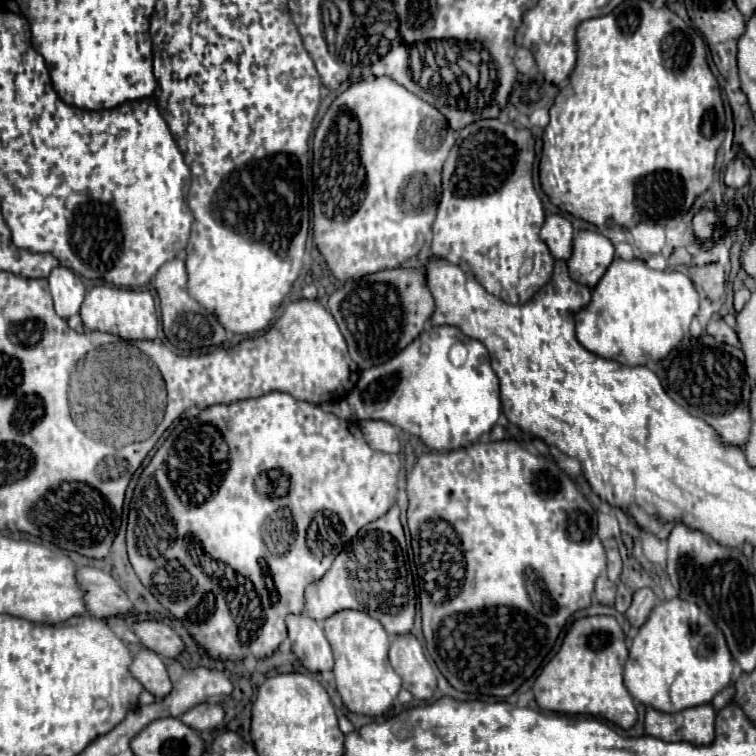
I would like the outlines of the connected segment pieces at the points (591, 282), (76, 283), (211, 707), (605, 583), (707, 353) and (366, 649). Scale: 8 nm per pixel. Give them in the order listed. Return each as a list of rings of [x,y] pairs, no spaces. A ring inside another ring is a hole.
[[[580,230],[572,242],[572,256],[568,258],[568,272],[572,280],[594,288],[614,260],[612,242],[590,230]]]
[[[56,266],[50,272],[48,282],[50,282],[50,292],[54,298],[56,314],[62,318],[70,318],[70,316],[78,314],[78,310],[84,302],[84,294],[86,294],[86,288],[84,288],[80,276],[74,274],[70,268]]]
[[[202,702],[202,704],[196,704],[194,708],[190,708],[182,720],[192,726],[194,730],[198,732],[204,732],[204,730],[214,730],[222,724],[224,720],[224,708],[220,704],[210,704],[210,702]]]
[[[604,574],[596,580],[596,588],[594,588],[594,594],[598,598],[598,602],[606,604],[606,606],[612,606],[614,604],[614,596],[616,596],[616,584],[610,582]]]
[[[708,334],[698,338],[686,336],[664,360],[650,364],[650,368],[662,380],[668,396],[716,428],[724,444],[742,446],[748,440],[748,428],[752,426],[748,412],[752,380],[746,374],[744,352],[740,348],[720,344]]]
[[[340,610],[324,620],[324,634],[334,652],[334,682],[344,706],[354,714],[382,716],[400,692],[400,676],[388,660],[390,638],[384,626],[360,610]]]

